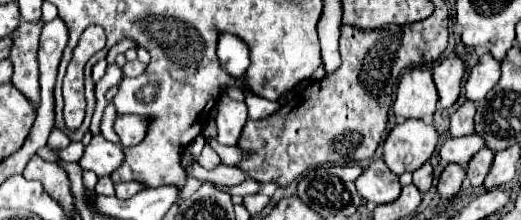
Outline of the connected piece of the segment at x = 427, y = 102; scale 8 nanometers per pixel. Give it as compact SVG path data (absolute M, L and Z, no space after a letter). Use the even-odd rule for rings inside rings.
M415 66L401 76L393 110L397 118L425 118L437 110L437 102L431 70Z

